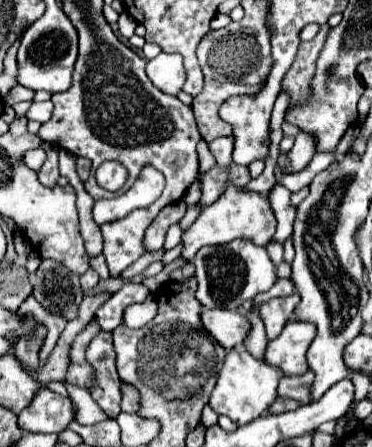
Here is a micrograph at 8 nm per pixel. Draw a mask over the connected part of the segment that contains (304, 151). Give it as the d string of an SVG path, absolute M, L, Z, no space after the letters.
M299 133L295 137L295 143L293 143L289 155L287 155L289 157L289 167L283 169L283 173L287 175L287 173L297 173L297 171L305 169L313 155L315 155L315 141L313 141L313 137L309 137L307 133Z

